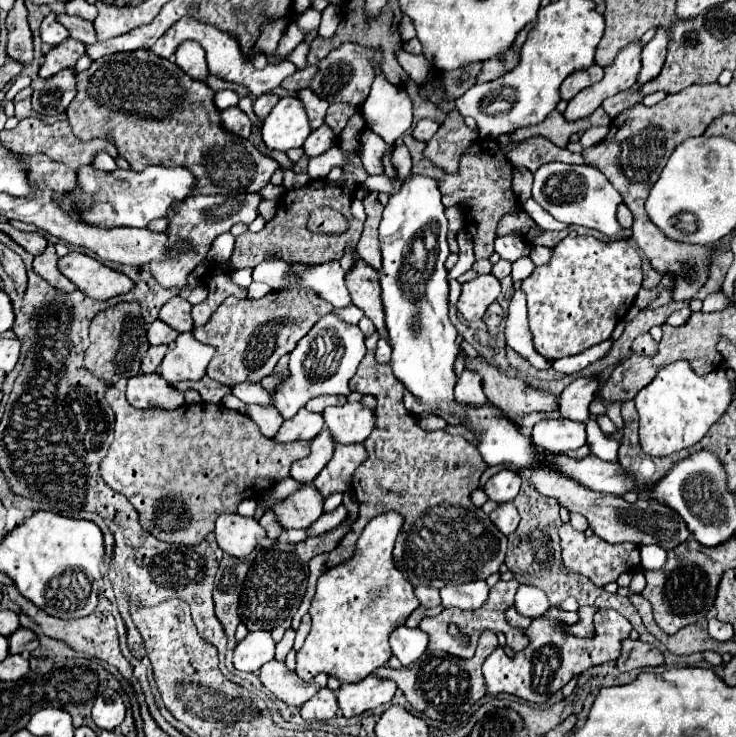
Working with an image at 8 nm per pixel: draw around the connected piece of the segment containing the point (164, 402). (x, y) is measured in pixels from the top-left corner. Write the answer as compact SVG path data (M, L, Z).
M158 373L136 375L128 379L126 399L136 409L178 409L184 405L184 393L170 387Z

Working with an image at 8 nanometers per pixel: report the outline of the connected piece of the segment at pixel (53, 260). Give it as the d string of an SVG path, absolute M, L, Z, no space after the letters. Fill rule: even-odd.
M49 243L44 253L34 259L34 271L36 271L40 277L44 277L50 285L54 285L54 287L58 287L58 289L62 289L62 291L66 291L66 293L76 291L76 285L60 273L60 269L58 269L58 259L59 257L54 245Z

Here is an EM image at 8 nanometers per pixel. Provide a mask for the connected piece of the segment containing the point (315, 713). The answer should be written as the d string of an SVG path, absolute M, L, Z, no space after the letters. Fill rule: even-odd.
M328 687L320 689L316 697L312 697L308 703L300 707L300 715L306 721L326 721L326 719L332 719L336 711L338 711L338 701Z

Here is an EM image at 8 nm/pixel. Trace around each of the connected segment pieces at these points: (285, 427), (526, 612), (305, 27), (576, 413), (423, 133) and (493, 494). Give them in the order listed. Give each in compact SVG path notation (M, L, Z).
M300 409L294 419L284 421L282 427L276 433L276 443L288 443L288 441L312 441L324 427L324 419L320 413L308 413L306 409Z
M520 585L518 593L516 593L516 605L514 607L522 617L536 619L536 617L542 617L552 605L548 603L548 597L542 589L530 587L530 585Z
M308 8L297 19L299 28L307 33L318 30L321 22L321 13L313 8Z
M598 375L574 379L560 395L558 413L562 417L566 417L566 419L588 421L588 417L590 417L588 405L594 399L594 393L598 391L598 385L600 385L600 377Z
M420 119L420 121L416 123L412 135L414 135L414 139L418 139L418 141L430 141L432 135L436 133L436 129L438 129L438 123L436 123L436 121L432 121L432 119Z
M504 469L488 479L488 483L484 485L484 491L486 491L488 499L492 499L496 503L506 503L518 495L520 483L522 483L522 479L518 473Z

